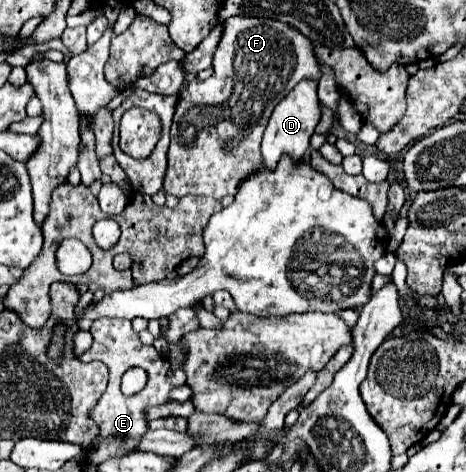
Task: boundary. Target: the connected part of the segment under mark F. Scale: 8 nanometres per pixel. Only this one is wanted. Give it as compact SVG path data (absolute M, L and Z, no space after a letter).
M235 16L235 18L227 18L223 24L223 38L219 42L219 50L215 52L215 60L213 60L213 76L207 78L205 82L197 82L195 78L191 82L187 82L179 94L179 102L177 102L177 110L173 116L173 126L171 126L171 146L167 152L167 172L163 178L163 190L167 194L173 194L177 198L183 198L185 194L197 194L197 196L213 196L215 200L221 200L227 194L235 194L239 182L261 168L261 138L263 138L263 130L267 126L267 118L271 116L271 110L285 98L285 94L289 94L289 90L293 90L293 86L303 80L303 78L321 78L319 66L315 62L315 54L313 54L313 44L297 30L291 30L287 24L271 20L271 18L253 18L253 16Z

